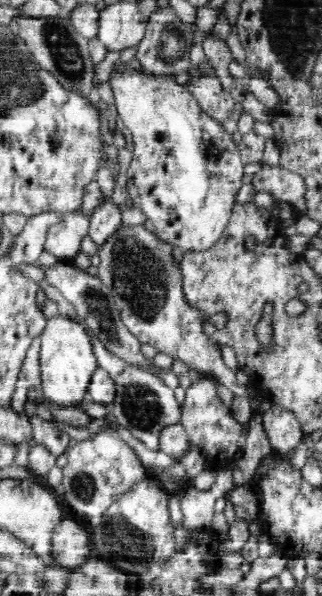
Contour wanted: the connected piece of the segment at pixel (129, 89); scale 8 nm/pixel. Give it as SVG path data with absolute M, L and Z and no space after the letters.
M123 68L113 72L111 89L117 102L116 114L133 140L133 156L126 174L128 196L135 202L133 206L147 214L158 238L167 244L181 246L185 251L209 250L221 238L243 182L244 164L238 145L222 125L200 108L196 97L174 78L167 75L153 78Z

